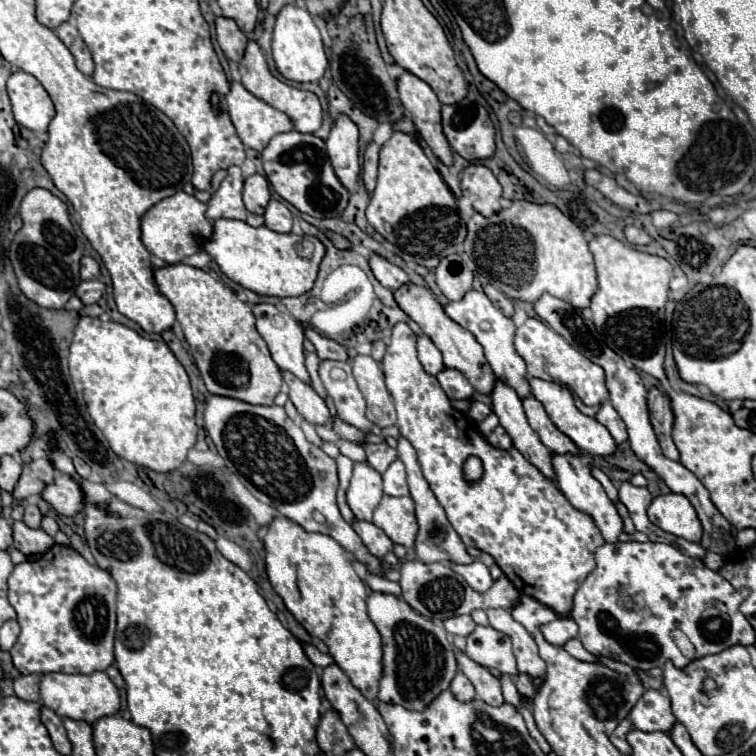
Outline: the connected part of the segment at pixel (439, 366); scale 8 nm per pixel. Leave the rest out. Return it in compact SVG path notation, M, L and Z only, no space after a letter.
M425 334L417 336L417 354L419 354L419 360L421 360L427 374L435 376L437 372L441 372L445 368L443 360L441 360L441 352L431 342L431 338L427 338Z

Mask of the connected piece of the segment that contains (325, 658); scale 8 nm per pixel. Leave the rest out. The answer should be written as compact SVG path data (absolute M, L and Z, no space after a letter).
M305 644L305 654L307 654L307 658L309 658L317 668L327 668L327 666L331 666L331 664L335 662L329 654L321 654L313 644Z

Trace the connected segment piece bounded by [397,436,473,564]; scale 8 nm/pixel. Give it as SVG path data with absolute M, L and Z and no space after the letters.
M399 436L397 452L399 452L399 460L405 464L405 470L407 470L407 484L409 484L409 490L411 490L411 498L415 502L415 516L417 516L417 522L419 522L419 534L417 534L417 540L415 540L417 556L427 564L429 562L457 562L457 564L473 562L473 558L465 552L465 544L461 542L457 532L451 528L451 524L445 516L445 510L439 506L439 502L433 496L427 480L423 478L421 468L417 464L417 452L405 436Z

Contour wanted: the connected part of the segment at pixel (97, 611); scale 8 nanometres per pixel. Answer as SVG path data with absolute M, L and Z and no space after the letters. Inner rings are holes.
M51 546L39 560L15 566L9 576L9 602L17 612L21 634L11 648L13 666L21 674L91 674L107 670L115 662L115 594L117 586L109 572L91 566L79 552L69 546Z

